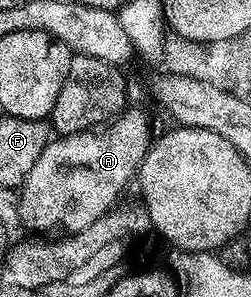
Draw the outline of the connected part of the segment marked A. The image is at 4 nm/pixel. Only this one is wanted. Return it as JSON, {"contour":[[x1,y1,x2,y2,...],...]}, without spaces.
{"contour":[[129,108,119,117,107,122,103,127,87,133,75,133,69,137,57,136,49,140,48,145,38,155,30,175,26,175,24,184,18,190,20,206,16,213,28,229,64,229,68,233,77,233,90,223,94,223,106,214,121,200,120,192,128,185,128,180,140,172,140,164,148,154,148,147,154,140,154,132,148,126,148,117,140,109]]}

